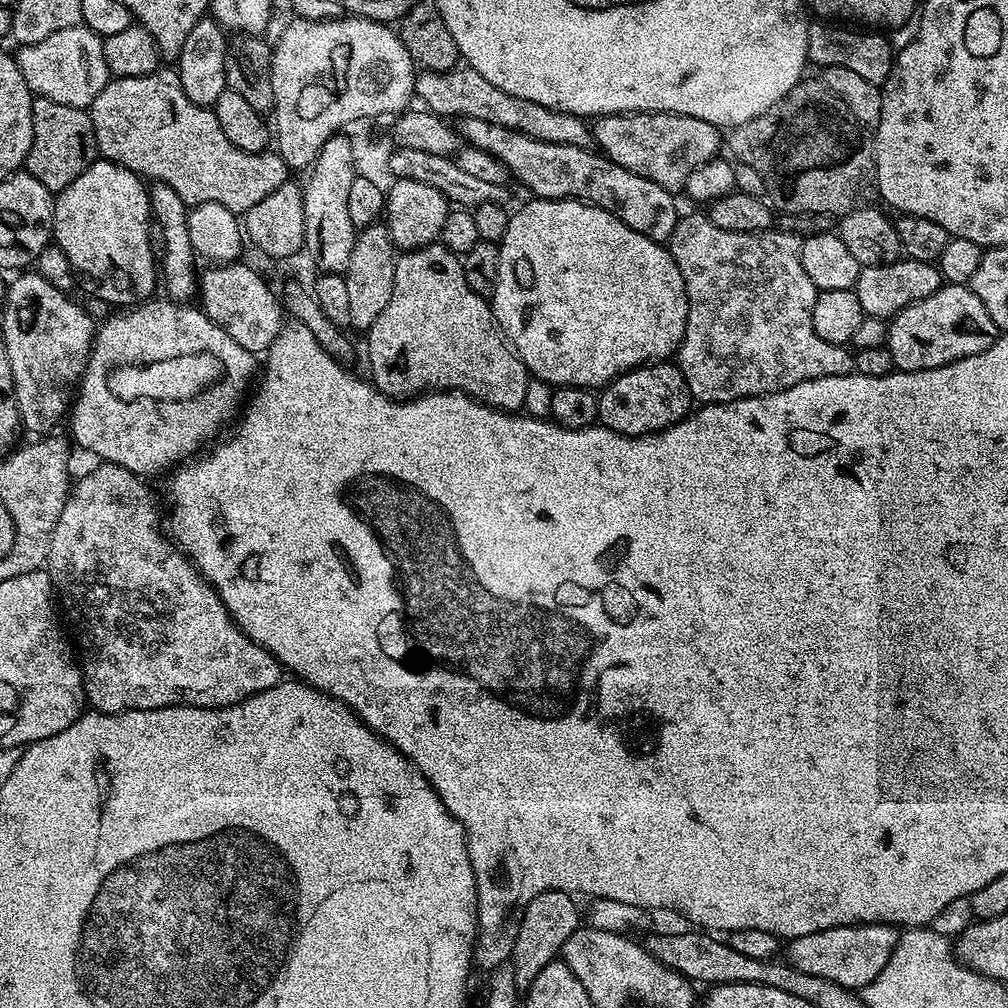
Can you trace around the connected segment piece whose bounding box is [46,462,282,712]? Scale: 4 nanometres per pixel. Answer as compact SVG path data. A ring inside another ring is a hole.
M101 463L100 468L88 472L80 481L71 485L68 501L64 504L50 538L50 554L46 571L52 579L55 595L63 615L72 619L72 628L76 631L74 644L78 649L78 663L84 673L84 695L87 703L97 712L129 712L130 710L158 710L159 708L225 708L242 702L262 690L270 690L281 683L282 669L276 658L265 648L258 646L241 630L229 616L222 598L216 589L196 570L196 565L185 556L167 535L160 533L162 516L156 509L156 500L147 488L145 481L117 464Z

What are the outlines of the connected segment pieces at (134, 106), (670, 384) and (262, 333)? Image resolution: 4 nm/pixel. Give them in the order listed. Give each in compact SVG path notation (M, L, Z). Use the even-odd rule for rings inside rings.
M160 66L155 72L145 76L117 76L109 79L102 94L94 98L90 115L96 146L103 159L121 164L141 178L170 186L170 190L174 190L178 198L182 198L189 206L202 202L218 202L226 206L226 210L243 214L250 210L250 206L258 206L258 202L262 202L266 194L289 183L290 169L275 151L243 152L233 146L230 138L222 134L222 126L218 126L215 111L186 98L186 90L182 90L180 74L175 67Z
M653 362L621 372L616 379L604 385L598 396L599 423L623 436L661 432L684 419L693 408L690 386L686 386L686 378L676 362Z
M220 262L198 276L198 304L238 346L253 354L267 353L286 323L281 297L245 262Z

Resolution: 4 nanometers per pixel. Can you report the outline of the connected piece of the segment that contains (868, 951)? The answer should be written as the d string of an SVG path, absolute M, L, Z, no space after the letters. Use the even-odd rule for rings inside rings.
M851 924L822 930L805 936L794 936L787 941L787 963L804 974L824 978L838 986L851 990L863 990L882 969L894 954L900 941L901 929L894 924Z

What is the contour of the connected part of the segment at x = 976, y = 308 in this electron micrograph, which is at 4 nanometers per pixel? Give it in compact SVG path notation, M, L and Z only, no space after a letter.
M944 284L934 294L906 306L891 317L886 347L899 371L917 372L982 354L994 346L997 335L998 329L990 314L986 314L982 298L978 298L968 284Z

